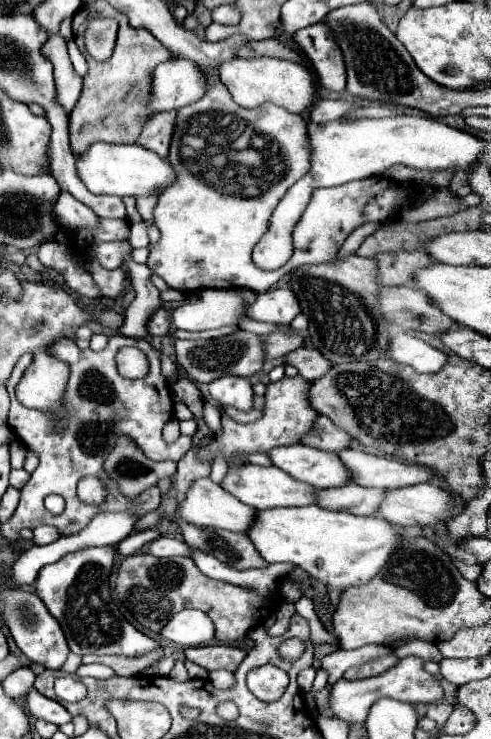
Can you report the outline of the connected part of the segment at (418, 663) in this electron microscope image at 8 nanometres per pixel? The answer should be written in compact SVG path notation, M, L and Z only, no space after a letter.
M404 657L398 661L396 667L392 667L390 671L378 675L378 677L370 677L370 679L360 679L360 681L344 681L338 679L338 683L334 683L334 687L330 687L330 695L328 695L328 703L330 703L330 711L334 713L334 717L352 723L364 723L366 715L372 707L372 703L378 697L392 697L398 701L406 701L406 703L434 703L438 701L444 691L440 687L440 683L424 671L424 661L420 657Z

